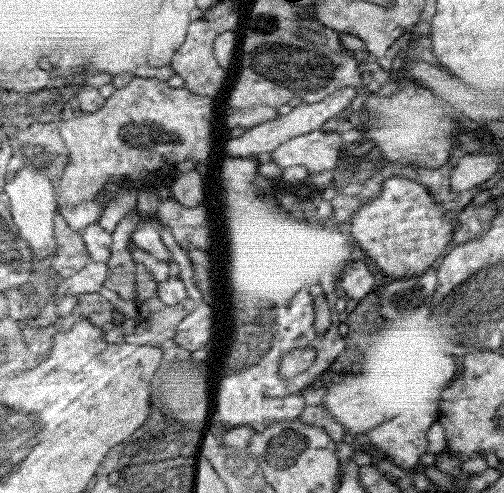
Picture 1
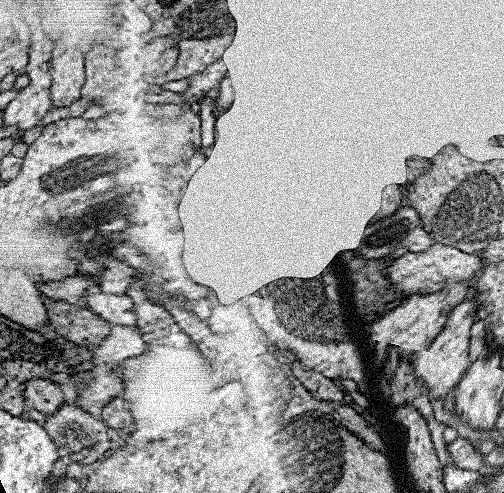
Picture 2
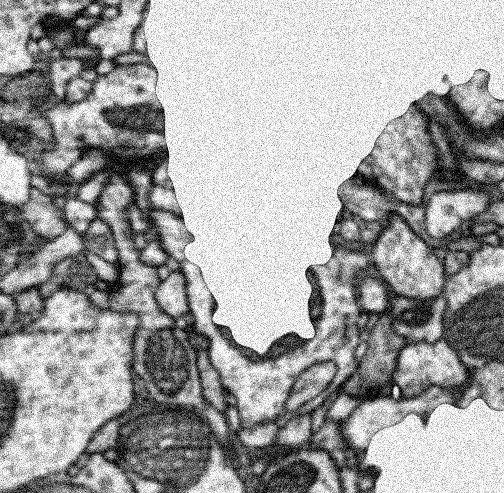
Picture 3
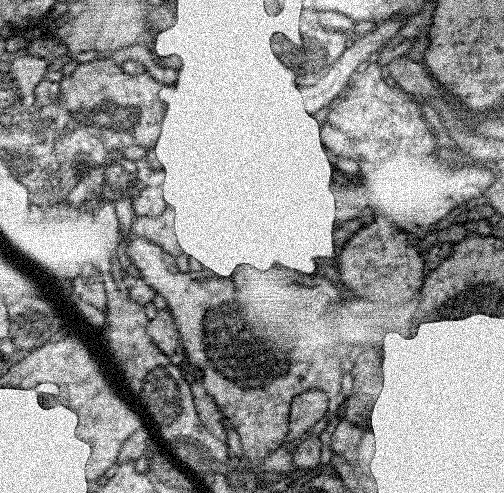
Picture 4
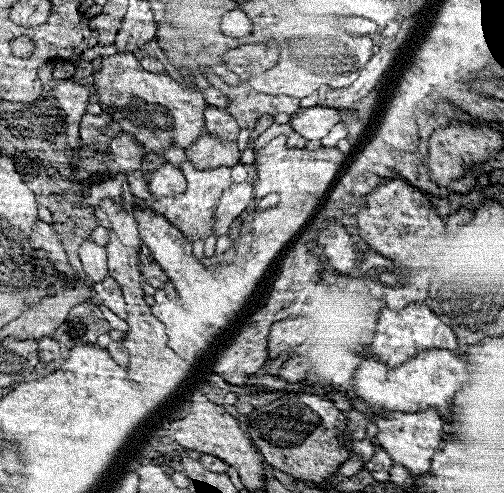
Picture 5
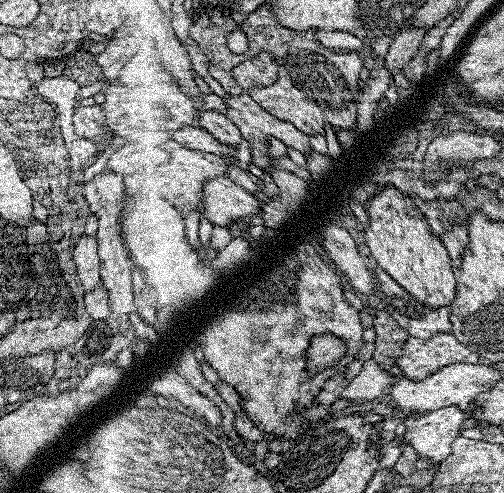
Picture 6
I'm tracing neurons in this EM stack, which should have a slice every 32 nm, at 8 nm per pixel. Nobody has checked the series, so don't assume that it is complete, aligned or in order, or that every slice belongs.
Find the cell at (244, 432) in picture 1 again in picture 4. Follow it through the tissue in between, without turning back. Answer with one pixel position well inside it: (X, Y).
(282, 462)

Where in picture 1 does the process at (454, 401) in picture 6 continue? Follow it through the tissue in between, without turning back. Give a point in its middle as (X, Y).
(362, 401)

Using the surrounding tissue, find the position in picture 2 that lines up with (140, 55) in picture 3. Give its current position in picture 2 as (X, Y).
(59, 111)

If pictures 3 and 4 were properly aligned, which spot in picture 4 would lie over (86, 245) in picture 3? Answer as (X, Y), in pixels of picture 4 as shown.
(75, 289)

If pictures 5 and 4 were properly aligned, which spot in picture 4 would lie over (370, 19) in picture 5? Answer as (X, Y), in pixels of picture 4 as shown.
(345, 14)

